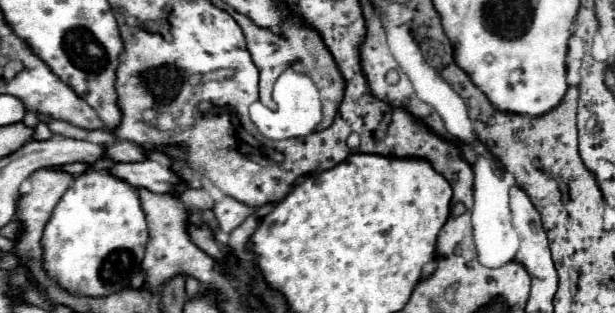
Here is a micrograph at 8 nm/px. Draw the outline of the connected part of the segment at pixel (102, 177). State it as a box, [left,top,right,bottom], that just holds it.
[44,157,148,295]

